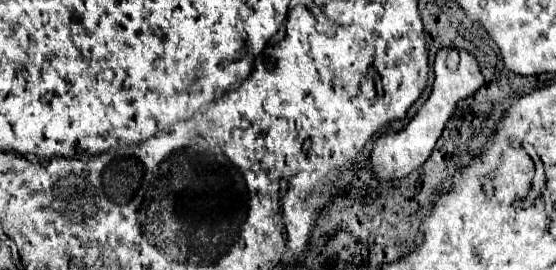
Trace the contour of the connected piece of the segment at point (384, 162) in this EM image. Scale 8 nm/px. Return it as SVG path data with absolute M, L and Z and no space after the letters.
M442 48L438 50L436 54L436 60L434 60L434 86L432 86L432 94L430 98L424 102L424 106L418 110L418 114L410 120L410 124L400 130L400 132L388 132L384 136L380 136L372 148L372 166L374 166L374 172L384 178L384 180L394 180L394 178L404 178L408 176L412 170L420 168L426 158L430 156L432 148L436 146L442 130L444 130L444 124L450 120L456 104L468 96L474 96L476 90L484 84L484 76L480 72L480 66L478 66L478 60L466 52L466 50L458 50L458 68L452 70L448 68L448 54L450 54L452 48Z

